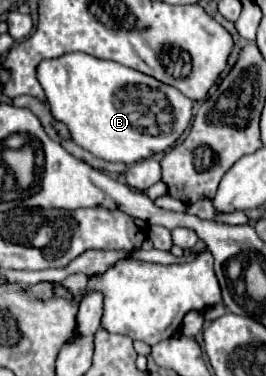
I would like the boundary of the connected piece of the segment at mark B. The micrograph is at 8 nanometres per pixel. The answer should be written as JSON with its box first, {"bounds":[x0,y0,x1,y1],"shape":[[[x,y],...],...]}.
{"bounds":[36,53,194,165],"shape":[[[66,53],[54,59],[44,59],[36,67],[36,75],[44,89],[46,103],[50,105],[54,119],[68,127],[70,137],[80,147],[104,161],[120,161],[130,165],[154,153],[164,153],[180,139],[180,135],[192,119],[194,103],[188,97],[184,97],[178,89],[172,89],[170,85],[156,81],[154,77],[148,77],[116,61],[104,61],[86,53]]]}

